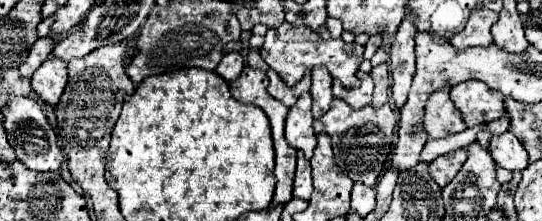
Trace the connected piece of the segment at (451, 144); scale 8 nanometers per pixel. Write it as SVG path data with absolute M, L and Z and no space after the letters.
M474 127L474 129L466 129L466 131L462 131L462 133L444 137L444 139L428 139L428 143L424 145L424 149L422 149L422 153L420 153L420 163L432 163L438 155L446 155L446 153L450 153L450 151L468 147L470 141L476 139L476 133L478 133L480 129L482 129L482 127Z

